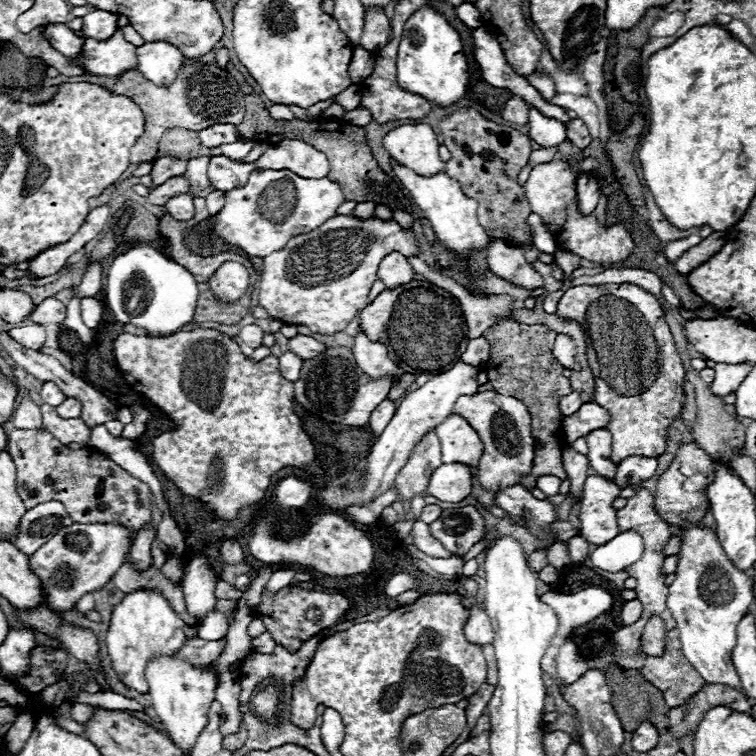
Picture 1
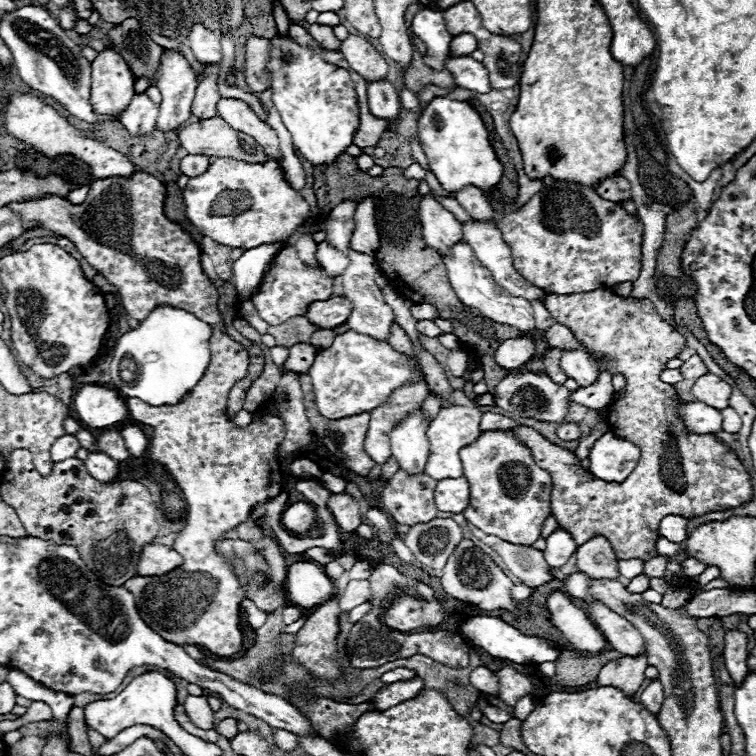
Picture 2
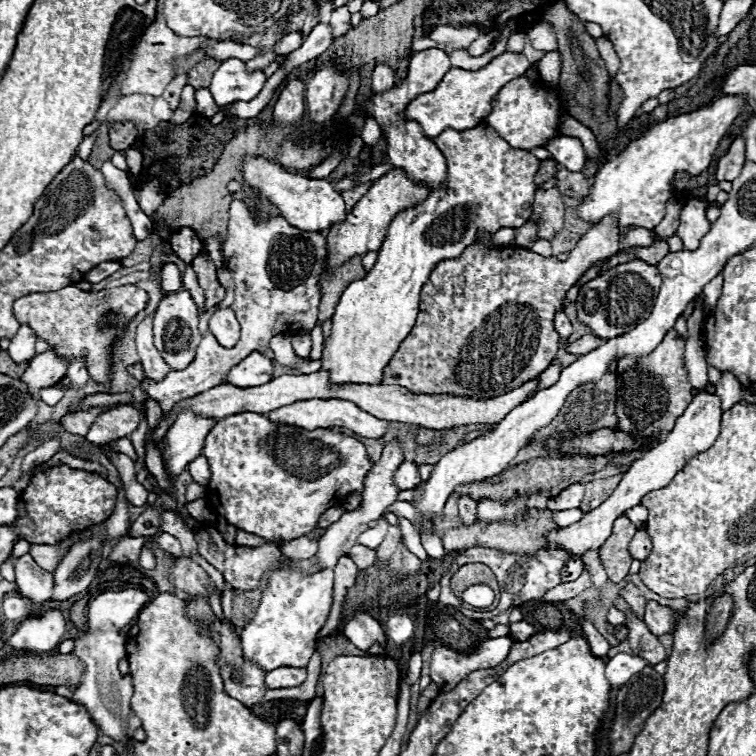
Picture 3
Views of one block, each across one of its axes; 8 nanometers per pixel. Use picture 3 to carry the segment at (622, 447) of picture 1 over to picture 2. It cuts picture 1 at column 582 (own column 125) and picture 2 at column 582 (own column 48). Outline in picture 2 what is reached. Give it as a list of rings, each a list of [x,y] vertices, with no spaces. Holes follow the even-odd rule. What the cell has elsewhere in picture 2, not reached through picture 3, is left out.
[[[592,290],[580,294],[544,294],[544,306],[550,310],[552,318],[558,324],[564,324],[572,330],[574,338],[586,348],[590,356],[600,352],[610,358],[610,362],[598,360],[600,366],[606,366],[606,372],[622,374],[626,378],[624,394],[618,400],[610,402],[606,408],[606,422],[610,426],[610,432],[614,432],[618,438],[634,442],[642,452],[636,470],[624,482],[600,482],[588,470],[580,468],[580,460],[573,452],[548,442],[528,426],[512,428],[512,432],[526,446],[530,446],[536,464],[552,474],[552,514],[556,516],[558,526],[566,530],[578,546],[588,542],[592,536],[602,534],[610,540],[618,558],[642,558],[646,562],[658,556],[654,546],[658,540],[658,524],[664,516],[702,516],[704,512],[736,508],[752,498],[752,480],[736,452],[716,434],[690,434],[678,414],[682,400],[678,398],[676,388],[660,380],[662,370],[666,370],[666,362],[678,358],[682,348],[686,346],[686,338],[658,316],[650,300],[638,300],[632,296],[622,298],[610,290]]]

